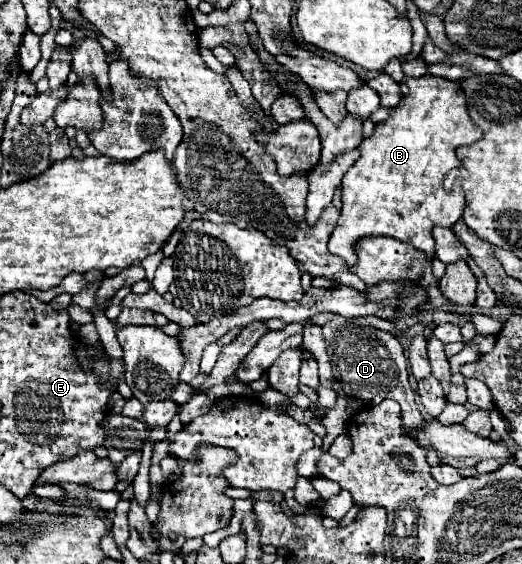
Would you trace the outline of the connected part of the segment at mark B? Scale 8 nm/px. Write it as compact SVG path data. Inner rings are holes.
M420 76L406 78L408 92L402 96L400 104L390 112L388 120L376 124L374 134L364 138L360 144L360 160L346 172L342 180L342 214L332 232L328 248L332 254L346 260L346 264L356 264L354 242L364 236L392 236L402 242L410 242L414 248L426 252L426 256L434 256L434 240L432 228L438 224L456 224L462 216L464 208L464 192L450 190L446 192L442 186L444 174L448 170L460 166L456 156L456 148L462 144L470 144L482 138L482 130L470 120L466 96L458 82L444 80L440 76Z

